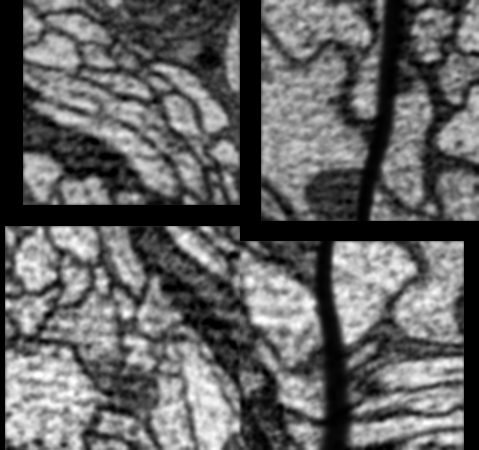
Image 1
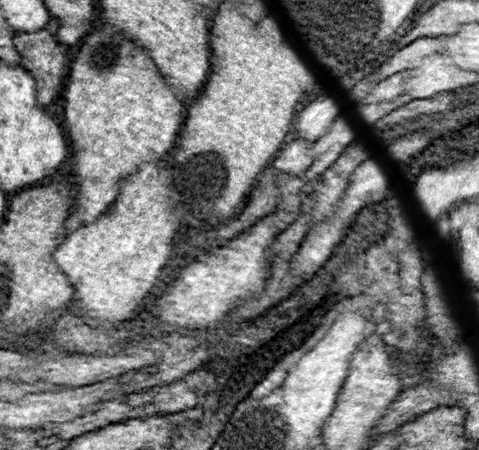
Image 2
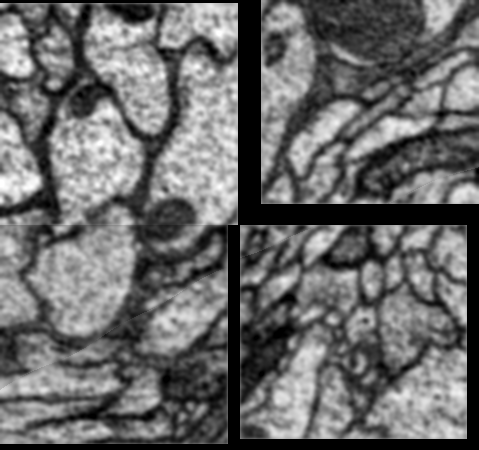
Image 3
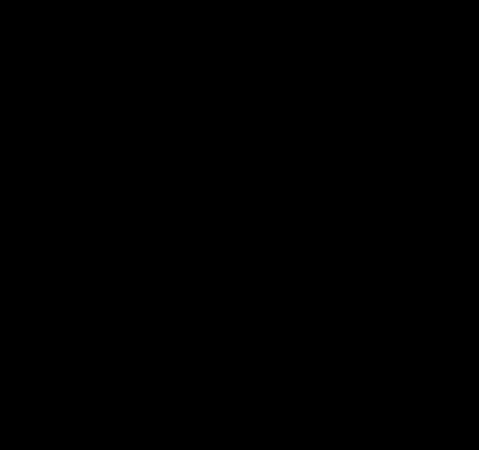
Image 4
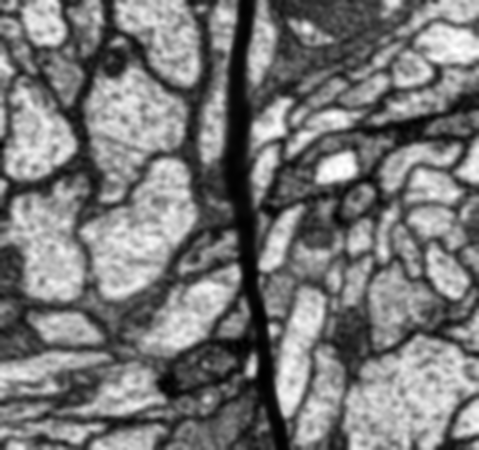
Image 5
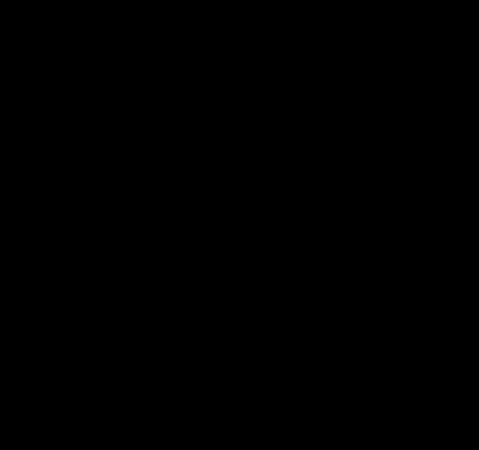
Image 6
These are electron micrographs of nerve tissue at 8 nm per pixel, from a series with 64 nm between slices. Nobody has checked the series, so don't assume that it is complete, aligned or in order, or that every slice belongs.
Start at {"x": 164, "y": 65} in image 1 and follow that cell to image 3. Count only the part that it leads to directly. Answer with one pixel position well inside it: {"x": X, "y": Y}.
{"x": 325, "y": 128}

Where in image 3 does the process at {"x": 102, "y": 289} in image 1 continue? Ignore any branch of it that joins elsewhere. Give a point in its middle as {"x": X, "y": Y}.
{"x": 395, "y": 273}

